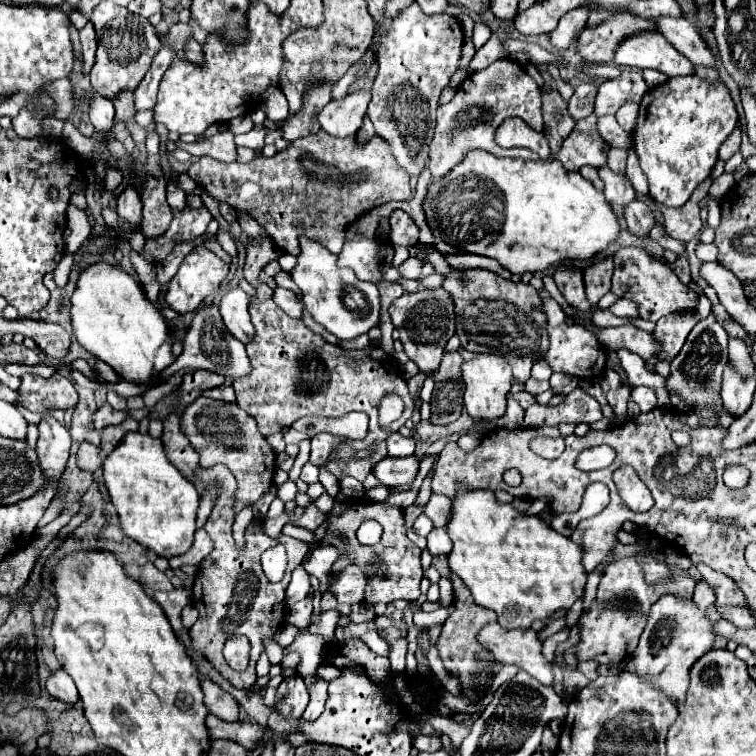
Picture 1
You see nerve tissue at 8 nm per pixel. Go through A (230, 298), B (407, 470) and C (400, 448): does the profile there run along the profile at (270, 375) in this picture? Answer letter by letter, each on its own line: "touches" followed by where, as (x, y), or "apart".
A: touches (251, 324)
B: touches (378, 462)
C: touches (386, 441)

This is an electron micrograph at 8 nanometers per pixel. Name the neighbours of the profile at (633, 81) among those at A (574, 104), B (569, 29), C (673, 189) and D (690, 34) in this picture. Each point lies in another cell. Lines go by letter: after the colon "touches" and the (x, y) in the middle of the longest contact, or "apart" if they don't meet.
A: touches (594, 99)
B: apart
C: touches (644, 96)
D: apart

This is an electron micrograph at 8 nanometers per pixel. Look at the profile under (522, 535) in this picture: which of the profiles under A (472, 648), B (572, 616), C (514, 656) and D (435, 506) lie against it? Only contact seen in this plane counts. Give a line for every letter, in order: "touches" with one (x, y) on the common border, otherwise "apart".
A: touches (473, 597)
B: touches (574, 602)
C: touches (510, 629)
D: touches (450, 513)

